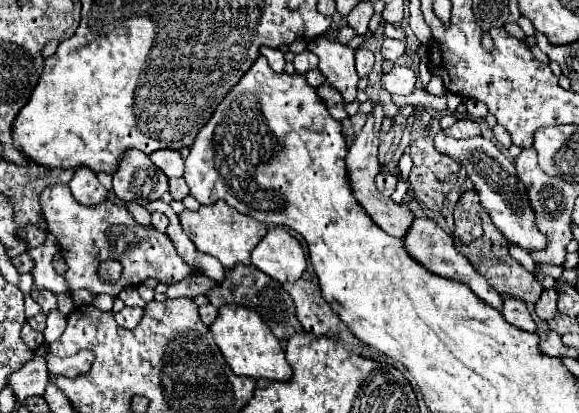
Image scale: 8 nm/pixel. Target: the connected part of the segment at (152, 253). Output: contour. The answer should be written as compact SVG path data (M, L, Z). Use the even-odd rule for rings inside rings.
M54 184L42 192L40 206L42 206L44 220L48 224L48 232L58 238L60 252L68 264L68 270L64 276L72 290L86 288L92 294L116 296L120 288L106 286L96 276L98 264L104 258L114 258L114 252L122 252L122 258L130 258L130 262L124 262L130 268L130 274L128 274L130 286L138 286L146 278L156 278L158 282L174 284L174 282L180 282L182 278L202 274L196 266L190 266L178 256L176 246L166 234L162 234L154 226L138 224L126 208L120 208L118 204L110 200L104 200L102 204L96 204L96 206L84 206L72 198L70 188L66 184Z

